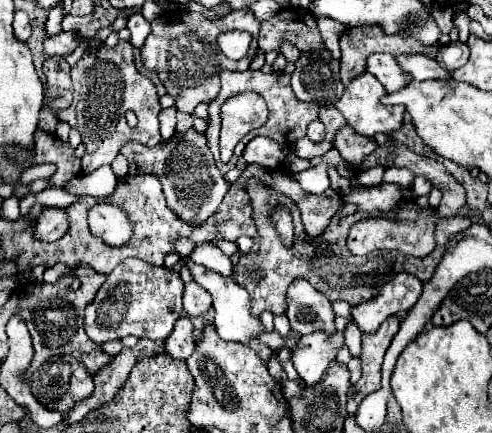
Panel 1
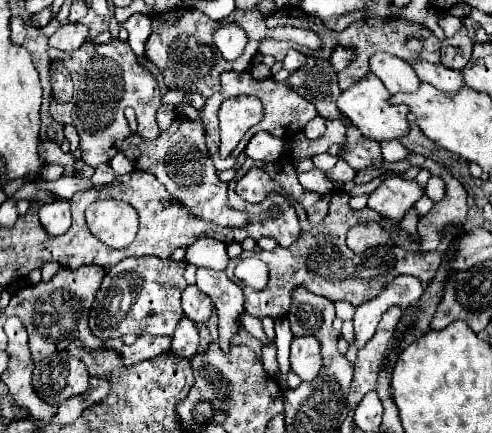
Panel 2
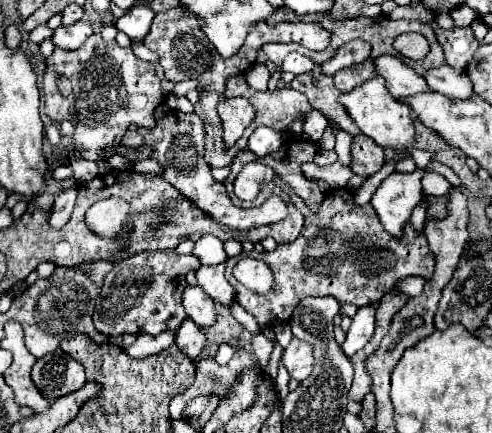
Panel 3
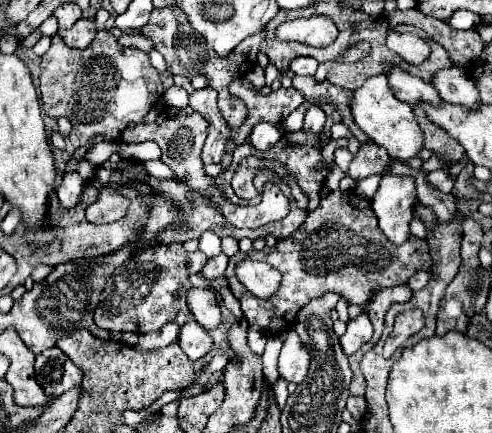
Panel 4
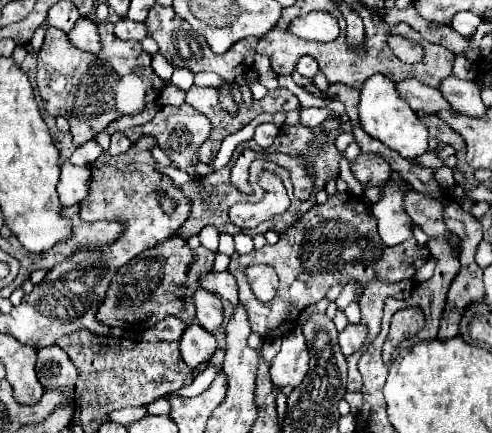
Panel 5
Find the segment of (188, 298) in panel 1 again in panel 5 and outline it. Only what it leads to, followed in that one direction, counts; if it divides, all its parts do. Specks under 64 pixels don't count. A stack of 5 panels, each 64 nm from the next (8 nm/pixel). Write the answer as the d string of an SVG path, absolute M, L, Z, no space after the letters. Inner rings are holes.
M200 290L194 296L196 304L196 320L206 328L208 332L214 332L220 328L224 314L222 314L222 300L218 294L212 294L208 290Z

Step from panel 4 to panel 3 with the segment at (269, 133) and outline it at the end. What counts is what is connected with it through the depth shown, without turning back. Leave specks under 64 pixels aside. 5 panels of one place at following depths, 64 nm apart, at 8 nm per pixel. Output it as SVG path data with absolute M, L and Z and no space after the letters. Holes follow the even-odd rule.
M258 126L248 140L248 148L258 156L272 154L276 148L280 148L280 144L282 144L282 134L274 132L268 126Z

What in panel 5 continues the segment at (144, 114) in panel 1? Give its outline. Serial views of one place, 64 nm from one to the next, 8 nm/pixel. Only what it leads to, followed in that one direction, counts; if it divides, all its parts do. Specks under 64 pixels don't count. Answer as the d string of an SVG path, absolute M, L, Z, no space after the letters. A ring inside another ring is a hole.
M110 20L100 22L100 38L102 50L92 54L78 50L62 30L50 27L38 56L36 86L44 108L50 116L66 116L76 146L102 132L112 120L118 120L124 114L142 112L164 88L164 82L152 70L150 56L142 50L140 42L120 40L114 34L114 24Z

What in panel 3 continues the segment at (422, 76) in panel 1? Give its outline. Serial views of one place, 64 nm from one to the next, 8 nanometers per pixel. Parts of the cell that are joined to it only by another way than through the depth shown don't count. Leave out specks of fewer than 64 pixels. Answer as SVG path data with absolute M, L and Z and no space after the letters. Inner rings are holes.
M440 66L438 70L428 72L426 82L434 92L440 92L452 100L464 100L464 96L474 94L472 82L468 80L466 72L450 66Z

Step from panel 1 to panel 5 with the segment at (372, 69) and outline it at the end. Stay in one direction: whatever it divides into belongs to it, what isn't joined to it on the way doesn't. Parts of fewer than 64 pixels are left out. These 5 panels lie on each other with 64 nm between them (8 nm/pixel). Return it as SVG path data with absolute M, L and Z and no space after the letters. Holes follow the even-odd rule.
M402 80L398 82L398 92L400 96L410 104L414 112L424 112L424 114L438 114L438 112L456 112L448 100L440 94L436 88L428 88L426 84L420 84L418 80Z

